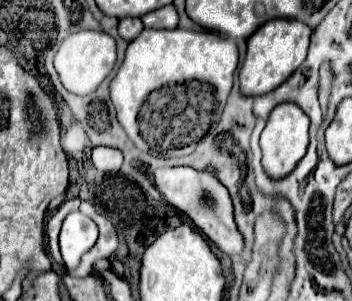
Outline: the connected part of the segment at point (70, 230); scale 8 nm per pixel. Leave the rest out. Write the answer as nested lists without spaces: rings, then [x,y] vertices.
[[[72,211],[66,215],[58,237],[66,271],[78,267],[80,257],[96,243],[96,235],[98,235],[98,227],[86,215],[82,215],[80,211]]]

